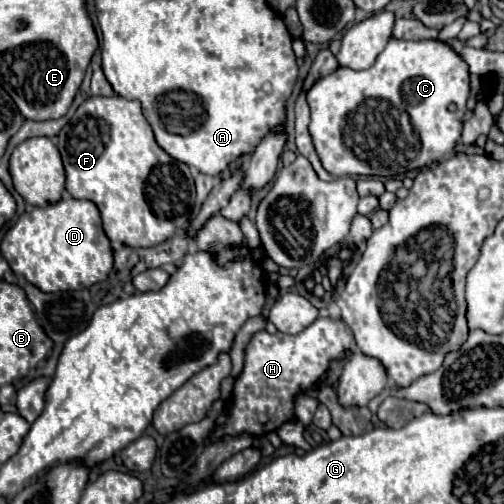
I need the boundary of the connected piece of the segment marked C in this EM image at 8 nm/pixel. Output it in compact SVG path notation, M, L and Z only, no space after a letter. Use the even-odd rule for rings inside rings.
M390 39L386 49L378 55L376 63L370 69L364 71L354 71L348 67L338 67L332 75L320 79L310 91L308 91L308 105L310 105L310 137L312 143L316 147L316 153L324 165L324 169L334 175L334 177L354 177L354 175L378 175L378 177L394 177L394 175L402 175L406 171L412 169L420 169L426 167L438 159L442 159L444 155L452 153L454 145L460 139L460 131L462 131L462 117L466 113L466 101L470 97L470 77L468 77L468 65L462 61L462 57L448 47L446 43L438 41L438 39L428 39L428 41L400 41L400 39ZM454 103L458 109L456 113L448 111L448 105Z

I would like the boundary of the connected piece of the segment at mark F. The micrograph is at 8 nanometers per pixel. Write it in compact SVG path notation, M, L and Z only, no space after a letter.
M90 97L86 99L58 133L58 151L66 169L66 191L74 199L88 199L96 203L102 215L102 227L110 241L122 241L128 247L154 247L170 239L178 229L188 225L190 211L196 201L194 177L188 165L176 161L158 147L148 121L142 115L140 103L112 97Z

